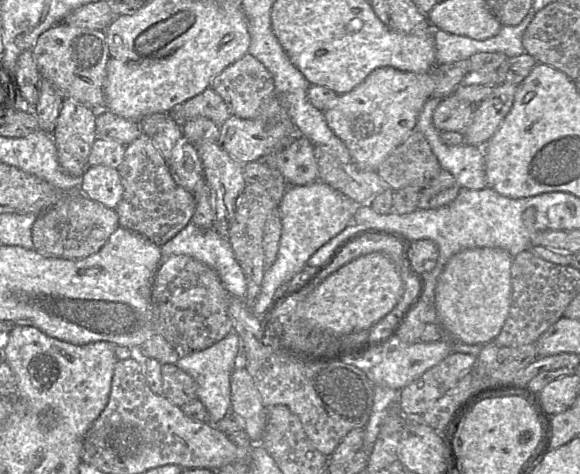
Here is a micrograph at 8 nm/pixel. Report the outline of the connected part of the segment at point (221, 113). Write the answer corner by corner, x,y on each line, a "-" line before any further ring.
211,87
186,102
177,105
169,113
176,124
181,127
188,120
196,117
206,117
221,125
231,116
231,112
222,97

